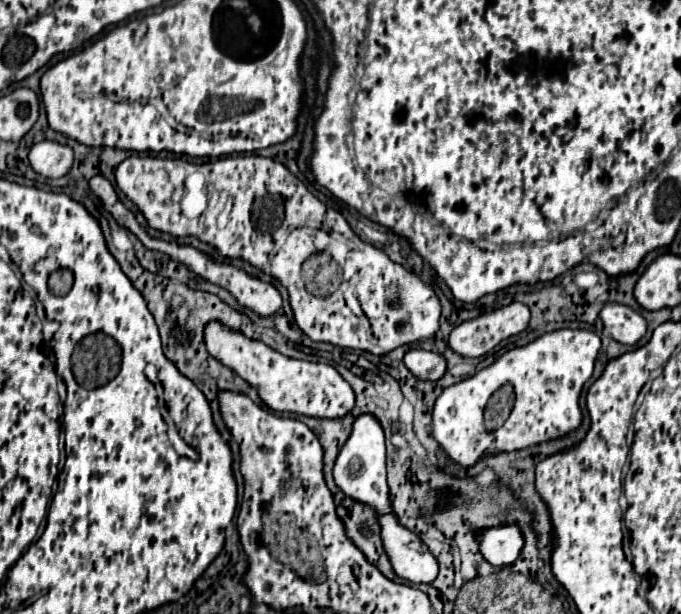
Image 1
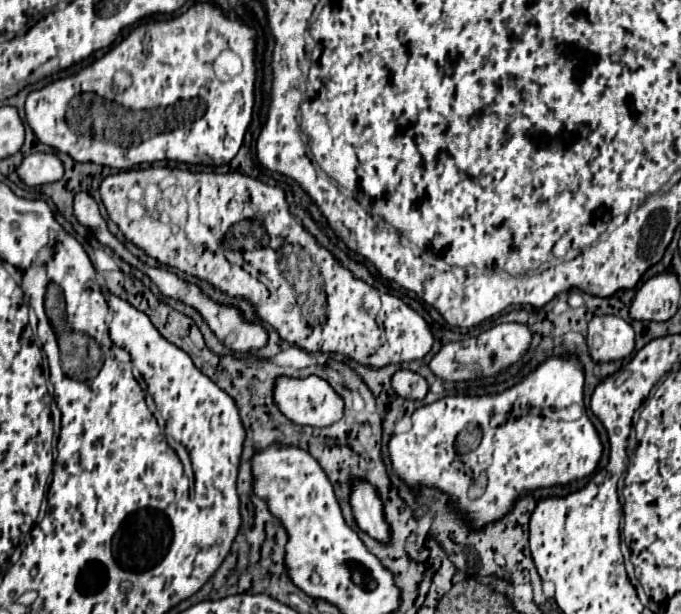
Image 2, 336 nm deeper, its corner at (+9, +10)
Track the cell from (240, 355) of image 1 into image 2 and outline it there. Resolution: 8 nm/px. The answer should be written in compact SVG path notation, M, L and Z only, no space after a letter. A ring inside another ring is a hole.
M310 374L306 378L278 376L274 382L274 402L278 410L296 424L306 426L332 426L344 416L344 398L330 386L328 380Z

